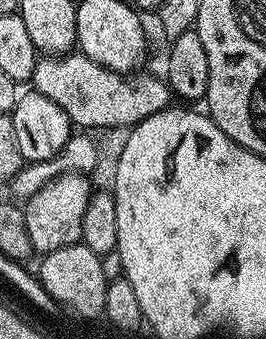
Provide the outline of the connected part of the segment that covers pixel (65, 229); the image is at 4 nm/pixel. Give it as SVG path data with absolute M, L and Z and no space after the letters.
M83 173L61 174L45 183L25 203L25 223L34 250L39 253L56 251L80 242L83 222L93 194L92 180Z

